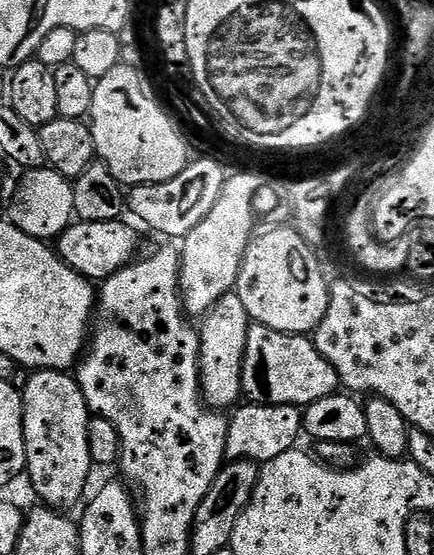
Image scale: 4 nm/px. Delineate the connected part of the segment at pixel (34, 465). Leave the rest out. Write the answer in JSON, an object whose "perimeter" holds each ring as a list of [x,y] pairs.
{"perimeter":[[[36,370],[29,376],[32,377],[22,384],[26,477],[47,507],[68,510],[71,504],[85,499],[84,491],[94,471],[88,437],[88,403],[75,375],[67,371]]]}

